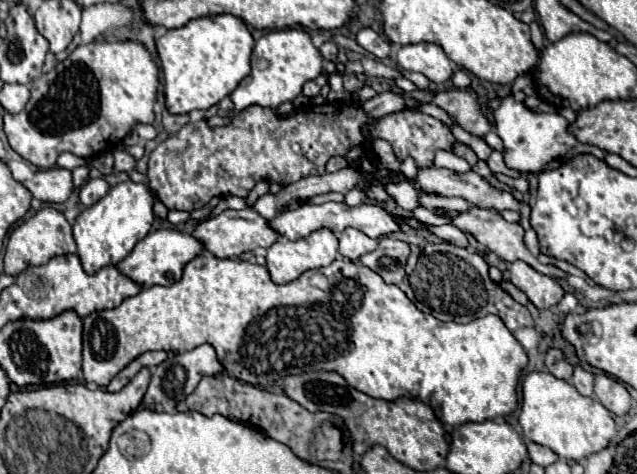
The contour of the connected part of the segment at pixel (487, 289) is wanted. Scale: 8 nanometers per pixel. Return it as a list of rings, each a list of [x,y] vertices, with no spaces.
[[[427,243],[417,259],[417,265],[411,273],[411,301],[423,313],[431,313],[441,321],[469,323],[477,317],[489,313],[501,317],[509,331],[517,327],[533,327],[533,317],[527,307],[519,305],[489,277],[489,265],[481,253],[471,247],[457,247],[453,243]]]

